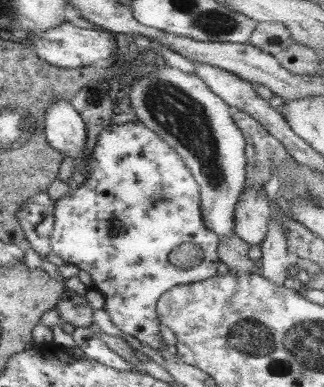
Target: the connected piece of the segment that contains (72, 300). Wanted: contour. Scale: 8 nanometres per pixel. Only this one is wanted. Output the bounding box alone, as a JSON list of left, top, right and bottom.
[56,289,94,328]

